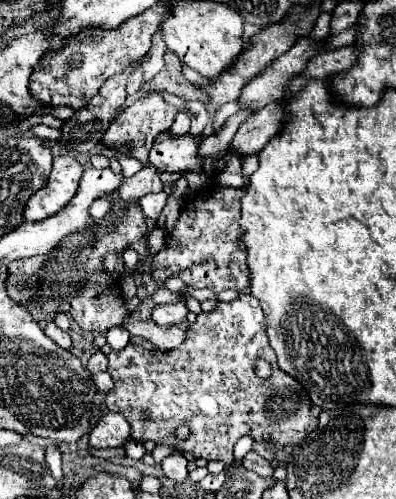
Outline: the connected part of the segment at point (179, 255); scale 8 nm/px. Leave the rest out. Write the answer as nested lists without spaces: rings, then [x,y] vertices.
[[[215,184],[215,192],[201,190],[197,196],[193,196],[193,200],[187,202],[181,210],[181,216],[173,230],[171,242],[165,244],[165,248],[153,258],[153,264],[151,264],[153,280],[165,282],[169,276],[181,276],[181,280],[193,288],[209,288],[213,292],[231,288],[231,290],[243,292],[249,286],[249,268],[247,268],[247,250],[245,250],[243,242],[239,240],[239,234],[241,234],[239,200],[241,200],[241,196],[243,196],[243,190],[221,188],[217,184]]]

